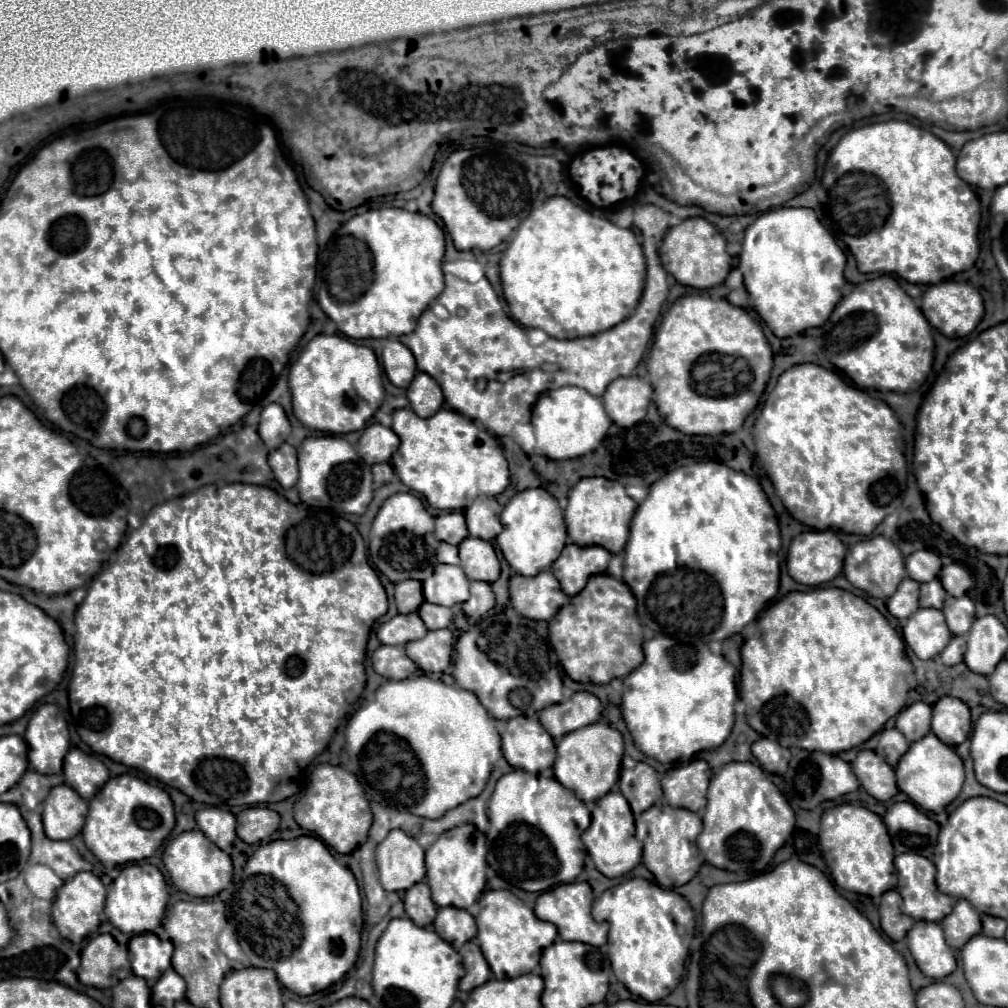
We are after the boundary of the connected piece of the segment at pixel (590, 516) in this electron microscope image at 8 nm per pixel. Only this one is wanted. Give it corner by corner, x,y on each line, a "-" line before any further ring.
590,477
580,479
578,485
568,495
568,507
566,507
566,527
568,537
572,543
586,547
586,545
600,545
606,551
618,555
622,553
626,541
628,541
628,529
630,519
636,511
636,503
626,495
624,487
616,481
604,479
604,477

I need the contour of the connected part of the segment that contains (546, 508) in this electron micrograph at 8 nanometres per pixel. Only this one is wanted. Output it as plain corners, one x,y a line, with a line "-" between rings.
526,489
516,493
504,507
500,519
504,531
496,537
496,543
502,549
508,565
520,575
530,577
544,569
550,569
566,545
562,511
558,507
558,501
544,489

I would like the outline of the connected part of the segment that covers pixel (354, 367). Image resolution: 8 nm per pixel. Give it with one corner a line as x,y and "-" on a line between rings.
316,335
292,363
288,385
294,415
309,430
324,434
344,435
364,429
384,399
382,373
374,351
342,335

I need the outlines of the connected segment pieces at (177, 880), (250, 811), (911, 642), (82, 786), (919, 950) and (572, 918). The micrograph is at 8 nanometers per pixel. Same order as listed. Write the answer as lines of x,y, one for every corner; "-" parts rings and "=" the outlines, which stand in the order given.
198,829
186,831
186,833
178,835
176,839
172,839
166,845
162,859
164,859
166,871
170,873
172,883
180,891
184,891
192,897
214,897
222,889
226,889
232,881
232,861
230,861
230,857
220,847
216,847
212,841
208,841
202,835
202,831
198,831
=
248,807
236,815
236,823
238,837
244,843
254,845
268,841
274,835
280,823
280,815
268,807
=
918,609
904,621
902,635
906,645
920,659
936,657
952,639
952,633
944,623
944,615
938,609
=
74,747
64,757
64,777
80,797
92,799
108,781
108,769
100,759
=
914,923
908,931
908,949
926,977
944,979
956,969
954,951
946,945
944,931
938,923
=
562,883
550,891
544,891
534,905
534,913
538,919
544,919
552,925
556,925
558,935
564,941
580,941
580,943
588,943
594,947
602,947
606,945
606,935
608,935
608,925
604,923
596,923
590,915
590,907
592,907
592,899
594,893
590,889
588,883

